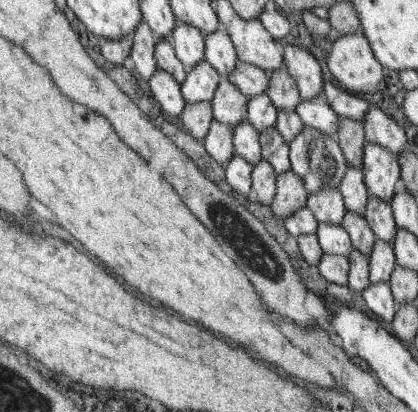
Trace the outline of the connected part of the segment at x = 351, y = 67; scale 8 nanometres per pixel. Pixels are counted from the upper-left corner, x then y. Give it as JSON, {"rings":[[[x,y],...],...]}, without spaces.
{"rings":[[[363,33],[342,34],[326,59],[329,73],[350,93],[371,91],[383,79],[383,67]]]}

